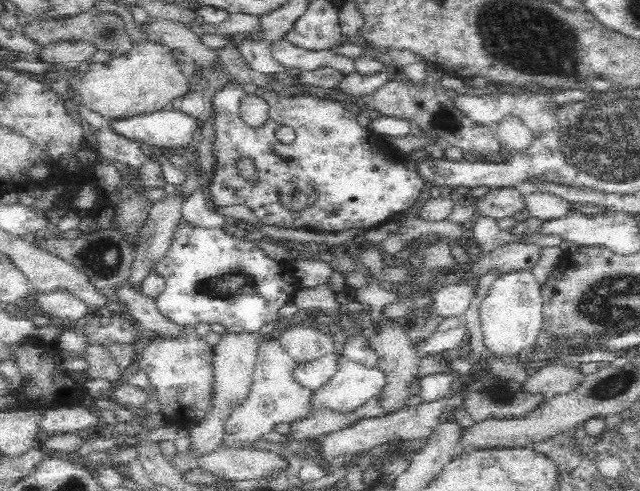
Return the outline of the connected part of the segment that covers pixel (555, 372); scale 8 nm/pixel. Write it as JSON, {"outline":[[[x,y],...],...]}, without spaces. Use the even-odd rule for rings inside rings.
{"outline":[[[553,362],[539,368],[533,376],[528,376],[524,386],[532,394],[543,394],[549,399],[576,390],[584,384],[585,378],[578,366],[570,367],[562,362]]]}

